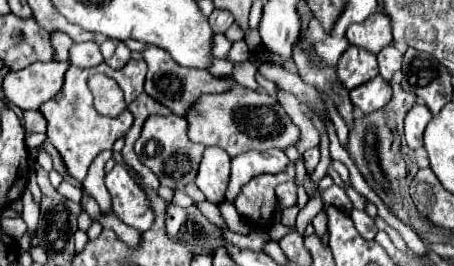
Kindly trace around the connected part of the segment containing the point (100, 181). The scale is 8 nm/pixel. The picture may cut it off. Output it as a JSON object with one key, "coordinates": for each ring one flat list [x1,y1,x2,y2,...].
{"coordinates":[[103,151,99,153,99,156,93,160,93,166,89,168,89,174,87,178,83,180,83,188,85,192,99,204,99,206,111,206,111,196,105,188,105,164,113,157,113,152]]}

